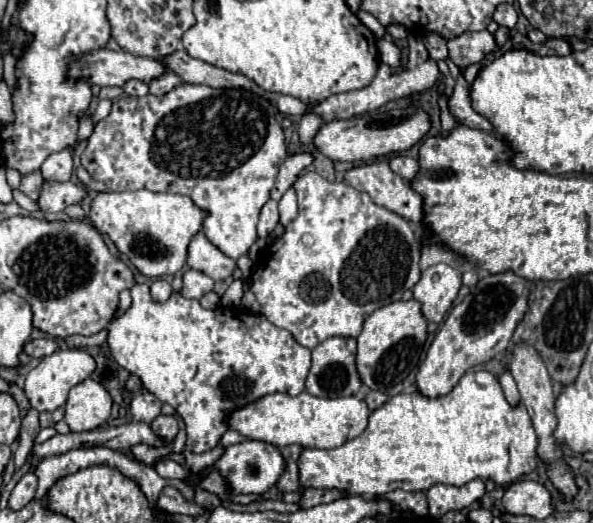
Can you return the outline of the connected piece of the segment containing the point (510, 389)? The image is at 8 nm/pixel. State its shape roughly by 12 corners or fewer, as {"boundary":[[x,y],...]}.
{"boundary":[[508,371],[498,377],[504,395],[512,405],[518,405],[520,395]]}

